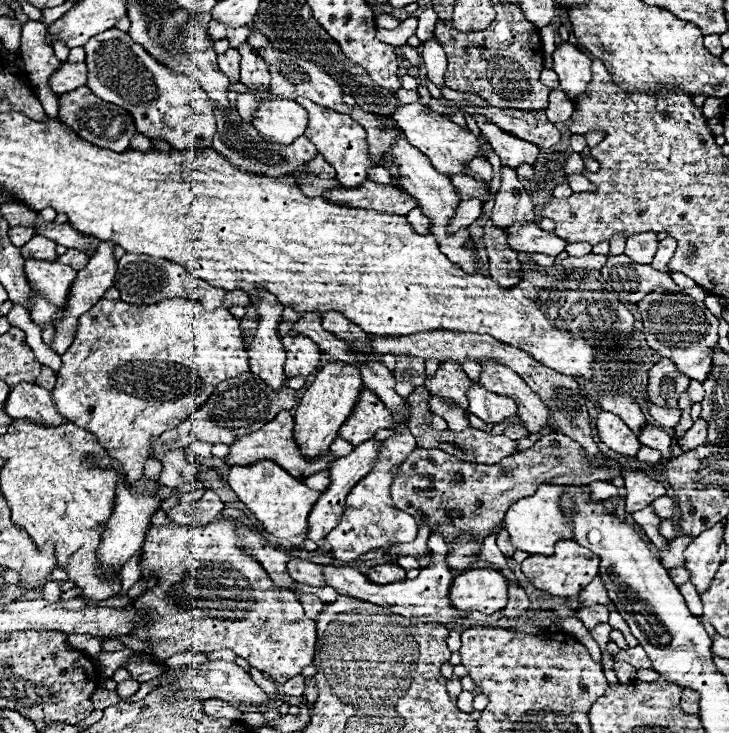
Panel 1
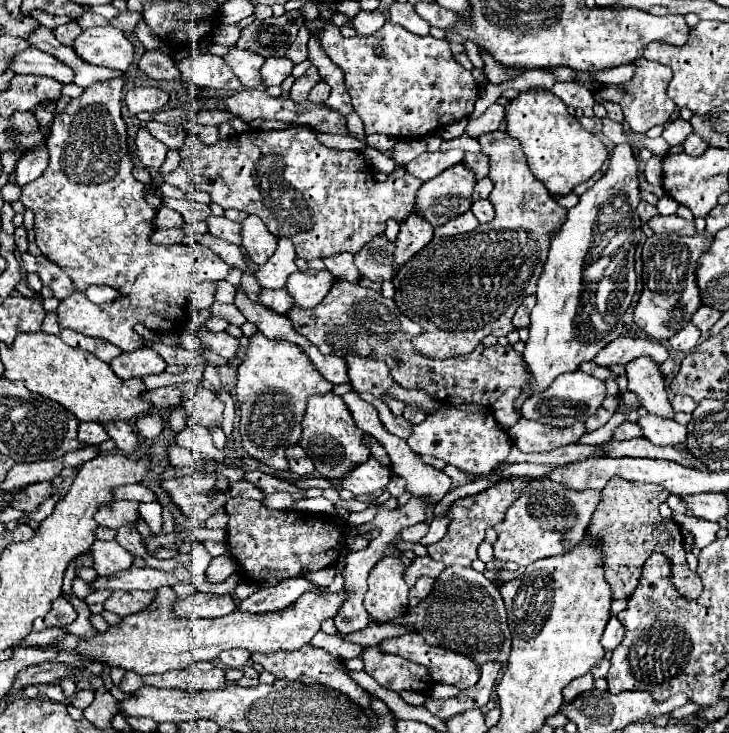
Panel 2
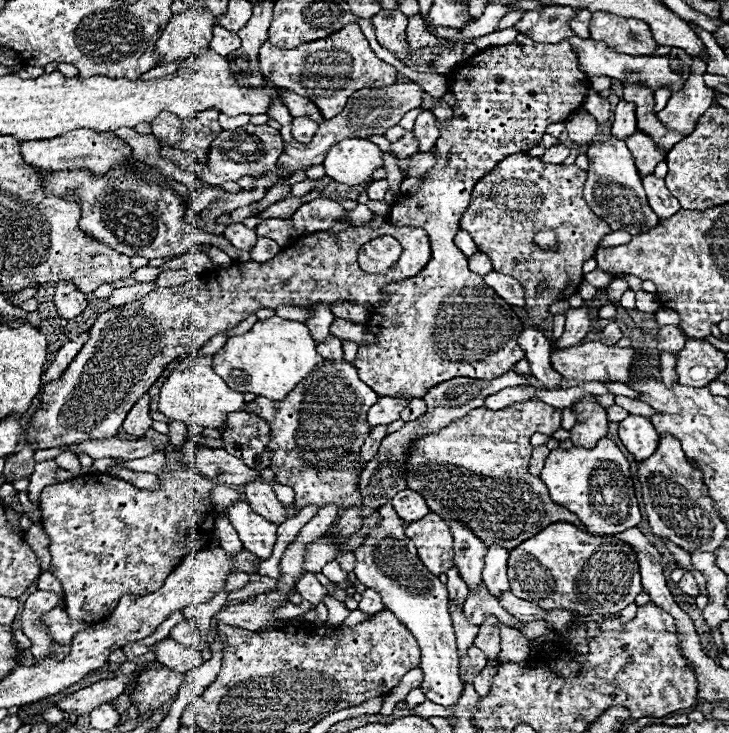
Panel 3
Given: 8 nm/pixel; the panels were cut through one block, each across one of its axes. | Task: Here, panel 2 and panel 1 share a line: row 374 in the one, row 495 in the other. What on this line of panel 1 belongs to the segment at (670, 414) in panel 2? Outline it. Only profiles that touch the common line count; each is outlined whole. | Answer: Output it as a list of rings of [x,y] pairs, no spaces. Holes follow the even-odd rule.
[[[624,472],[624,486],[628,490],[626,494],[628,514],[634,514],[636,510],[644,510],[644,506],[650,506],[656,498],[666,494],[666,488],[660,482],[652,480],[642,472]]]

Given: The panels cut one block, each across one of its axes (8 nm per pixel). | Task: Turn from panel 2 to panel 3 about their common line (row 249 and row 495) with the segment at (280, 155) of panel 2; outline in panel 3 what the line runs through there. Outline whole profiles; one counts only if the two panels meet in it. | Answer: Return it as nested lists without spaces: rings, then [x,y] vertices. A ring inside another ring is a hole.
[[[324,362],[320,370],[308,374],[282,402],[256,396],[256,400],[244,404],[244,410],[264,418],[272,430],[268,442],[272,454],[270,468],[276,472],[276,482],[294,488],[296,512],[310,504],[318,510],[328,504],[338,506],[338,516],[322,536],[326,540],[340,540],[334,534],[340,516],[348,508],[362,506],[358,476],[364,466],[358,462],[358,456],[370,432],[366,412],[376,400],[376,392],[358,378],[350,362]]]

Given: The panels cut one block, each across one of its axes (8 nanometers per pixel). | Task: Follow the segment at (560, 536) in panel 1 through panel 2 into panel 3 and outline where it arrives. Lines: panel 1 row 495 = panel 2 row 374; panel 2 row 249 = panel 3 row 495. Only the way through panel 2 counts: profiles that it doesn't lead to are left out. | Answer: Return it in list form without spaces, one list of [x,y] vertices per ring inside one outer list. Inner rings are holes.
[[[602,438],[594,448],[552,450],[540,478],[548,486],[550,498],[574,512],[588,528],[590,536],[622,532],[640,522],[640,506],[634,494],[630,460],[610,438]]]

